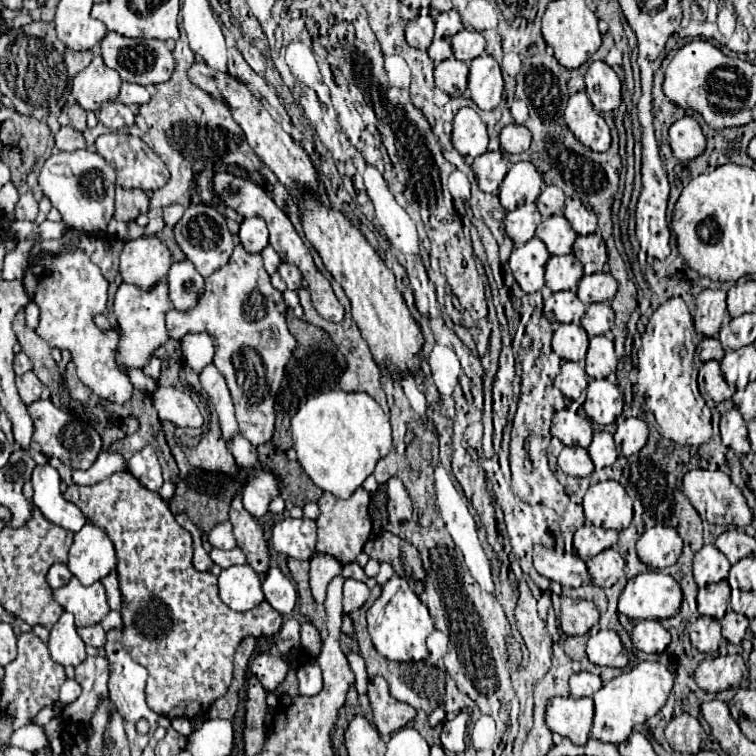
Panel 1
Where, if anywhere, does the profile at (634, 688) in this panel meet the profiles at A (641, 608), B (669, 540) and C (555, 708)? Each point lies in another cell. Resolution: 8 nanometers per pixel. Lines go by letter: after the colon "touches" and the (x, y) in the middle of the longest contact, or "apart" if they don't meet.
A: apart
B: apart
C: touches (593, 716)

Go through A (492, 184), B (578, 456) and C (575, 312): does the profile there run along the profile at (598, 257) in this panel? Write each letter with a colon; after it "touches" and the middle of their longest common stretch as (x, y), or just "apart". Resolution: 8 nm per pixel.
A: apart
B: apart
C: apart

